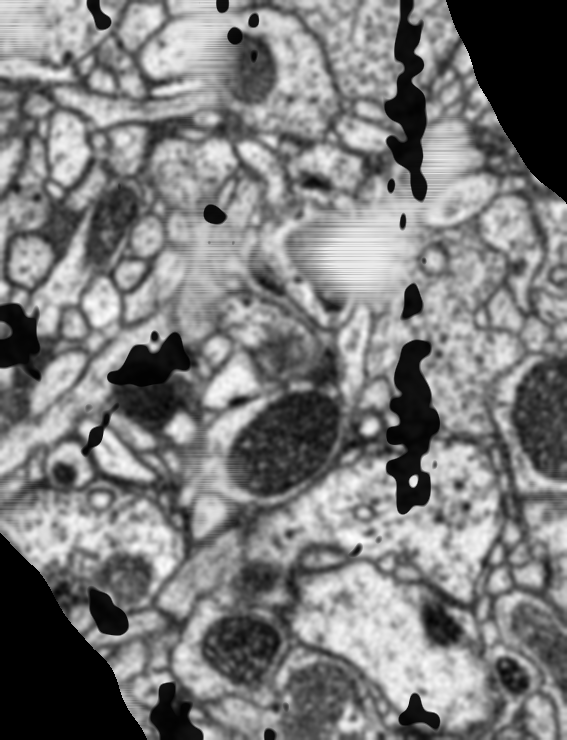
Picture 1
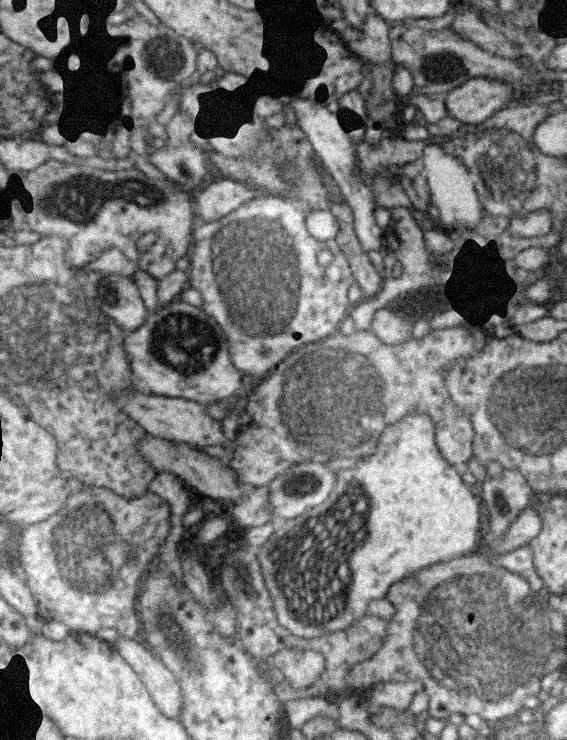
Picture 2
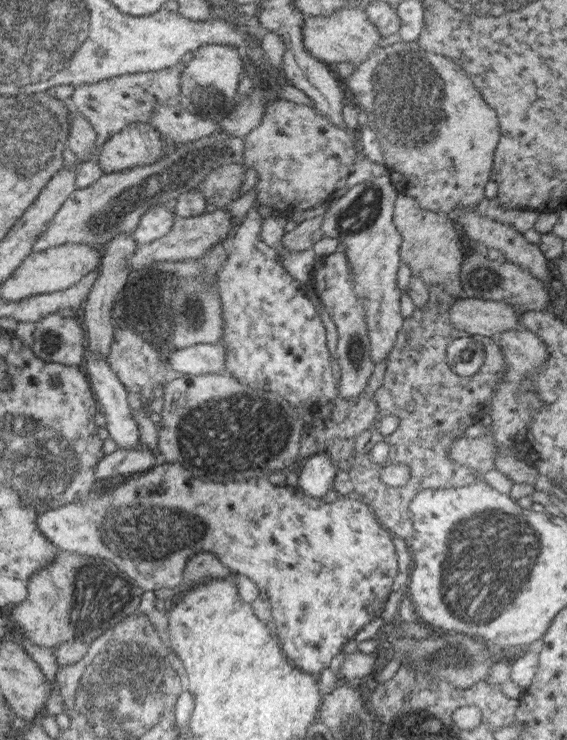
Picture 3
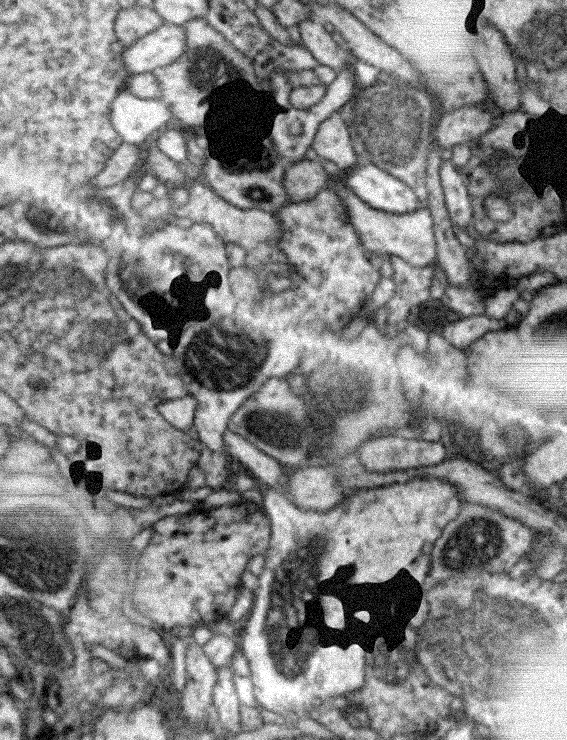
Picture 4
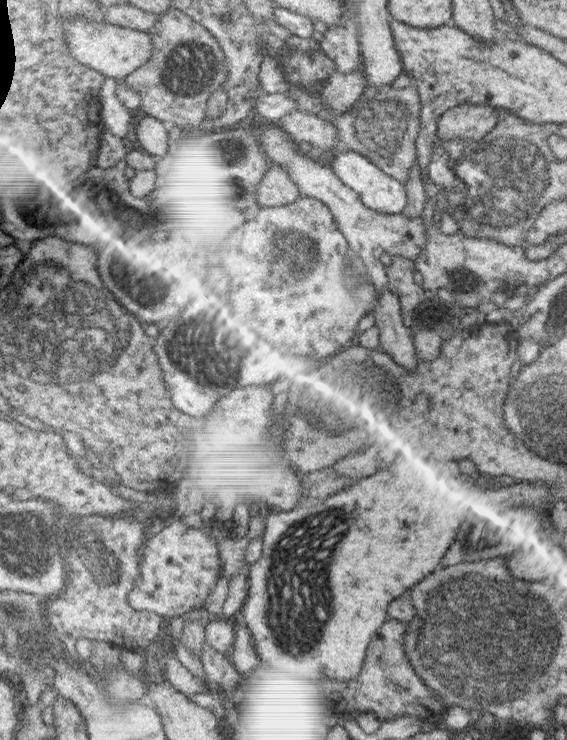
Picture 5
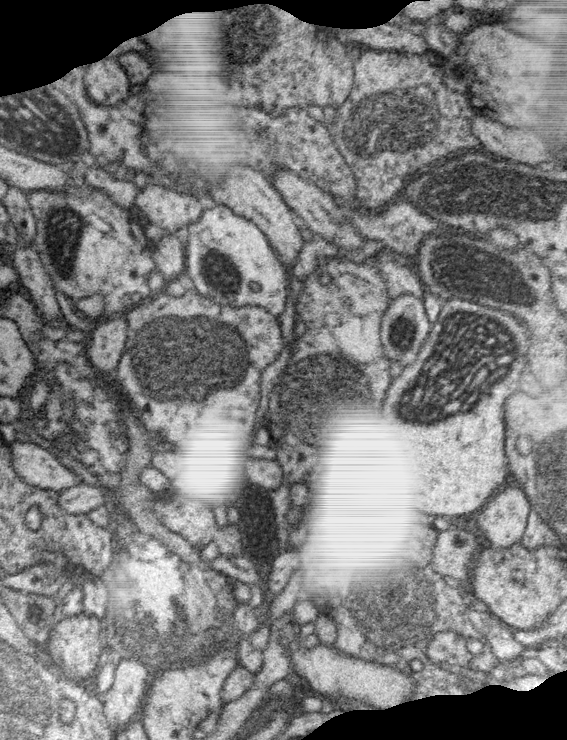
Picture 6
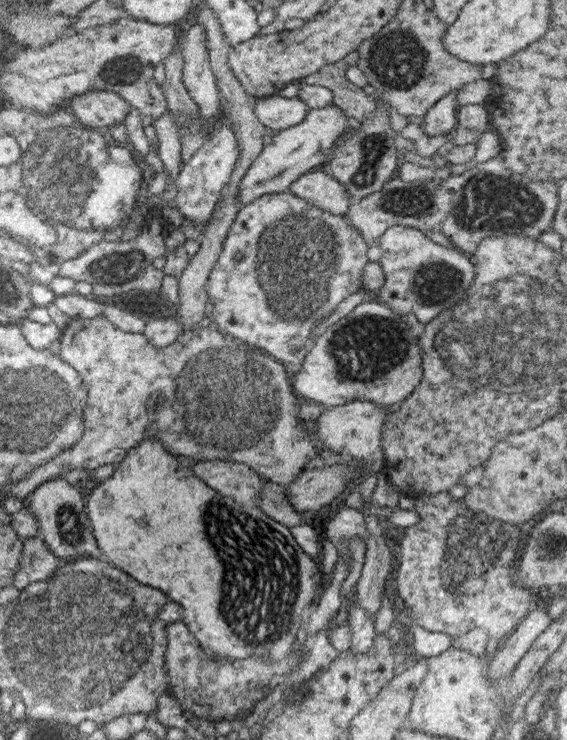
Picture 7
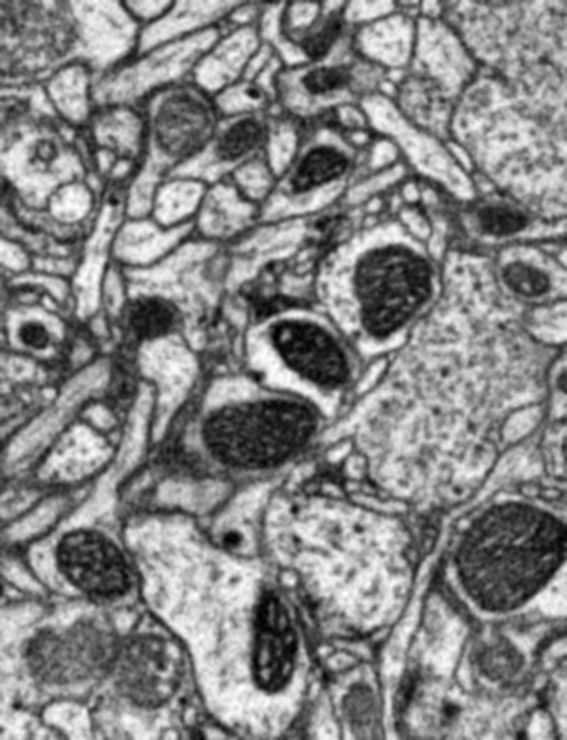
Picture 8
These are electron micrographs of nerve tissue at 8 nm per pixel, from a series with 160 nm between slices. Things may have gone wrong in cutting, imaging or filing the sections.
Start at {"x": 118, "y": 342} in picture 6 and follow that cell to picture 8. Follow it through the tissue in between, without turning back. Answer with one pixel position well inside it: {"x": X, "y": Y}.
{"x": 254, "y": 179}

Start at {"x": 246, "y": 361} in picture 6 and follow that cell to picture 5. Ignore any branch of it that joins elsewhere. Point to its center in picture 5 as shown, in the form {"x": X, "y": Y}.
{"x": 293, "y": 275}

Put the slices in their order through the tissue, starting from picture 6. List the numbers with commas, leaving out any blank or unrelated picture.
6, 2, 7, 5, 4, 8, 1, 3

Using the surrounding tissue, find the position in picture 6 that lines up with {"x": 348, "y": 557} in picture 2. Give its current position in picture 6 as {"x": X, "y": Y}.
{"x": 481, "y": 380}

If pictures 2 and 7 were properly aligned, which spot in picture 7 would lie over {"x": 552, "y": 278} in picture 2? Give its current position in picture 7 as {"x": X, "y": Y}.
{"x": 14, "y": 278}

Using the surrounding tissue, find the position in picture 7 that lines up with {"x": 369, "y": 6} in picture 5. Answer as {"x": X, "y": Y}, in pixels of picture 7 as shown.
{"x": 204, "y": 0}

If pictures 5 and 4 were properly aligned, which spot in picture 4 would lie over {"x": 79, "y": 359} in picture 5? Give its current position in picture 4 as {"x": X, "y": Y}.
{"x": 78, "y": 361}

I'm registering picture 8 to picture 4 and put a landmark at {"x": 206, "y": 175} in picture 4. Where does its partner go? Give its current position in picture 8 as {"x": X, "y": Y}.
{"x": 368, "y": 171}

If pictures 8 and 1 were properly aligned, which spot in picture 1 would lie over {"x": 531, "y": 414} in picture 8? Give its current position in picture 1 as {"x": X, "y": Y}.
{"x": 516, "y": 275}

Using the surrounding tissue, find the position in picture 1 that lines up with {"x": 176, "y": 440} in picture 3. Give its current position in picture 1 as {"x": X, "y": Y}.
{"x": 230, "y": 487}

